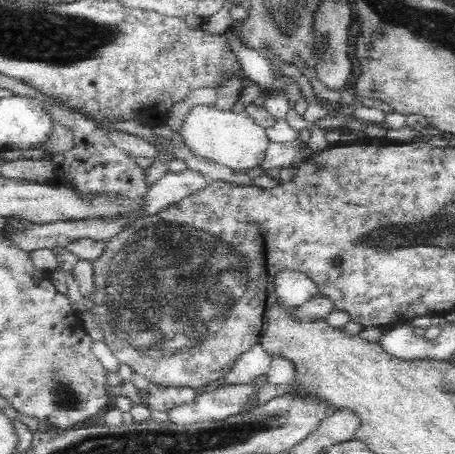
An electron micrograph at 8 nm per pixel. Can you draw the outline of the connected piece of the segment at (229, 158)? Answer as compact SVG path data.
M206 105L192 109L180 134L184 138L185 146L194 154L240 173L250 172L252 168L260 167L260 164L264 162L270 139L266 129L256 124L246 112L220 111Z

